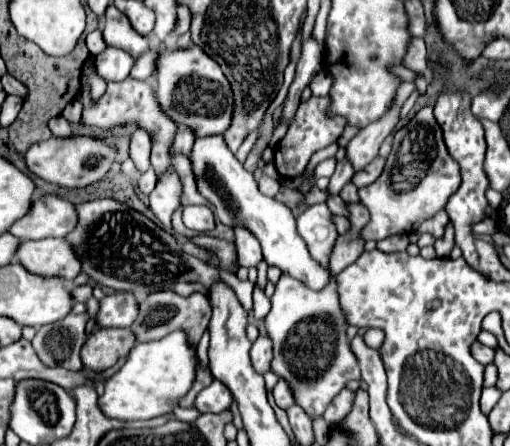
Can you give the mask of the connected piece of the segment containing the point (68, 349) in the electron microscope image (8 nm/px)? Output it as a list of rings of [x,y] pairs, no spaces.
[[[68,314],[64,320],[42,326],[32,346],[44,366],[82,370],[80,348],[86,340],[86,322],[88,314]]]

